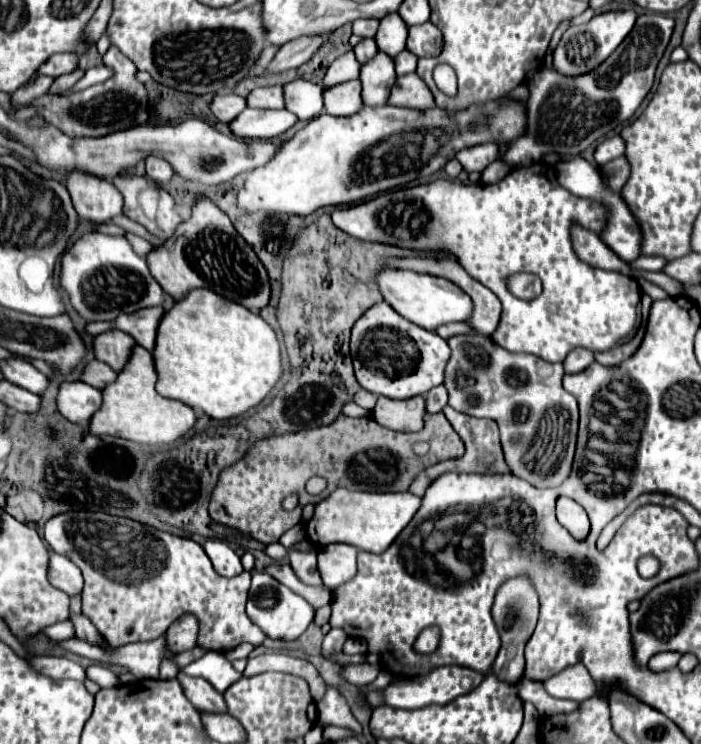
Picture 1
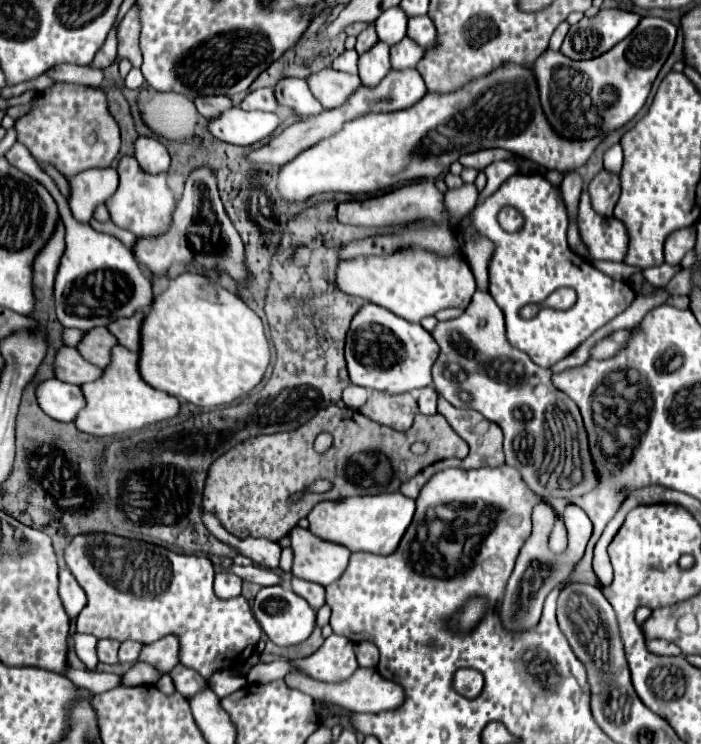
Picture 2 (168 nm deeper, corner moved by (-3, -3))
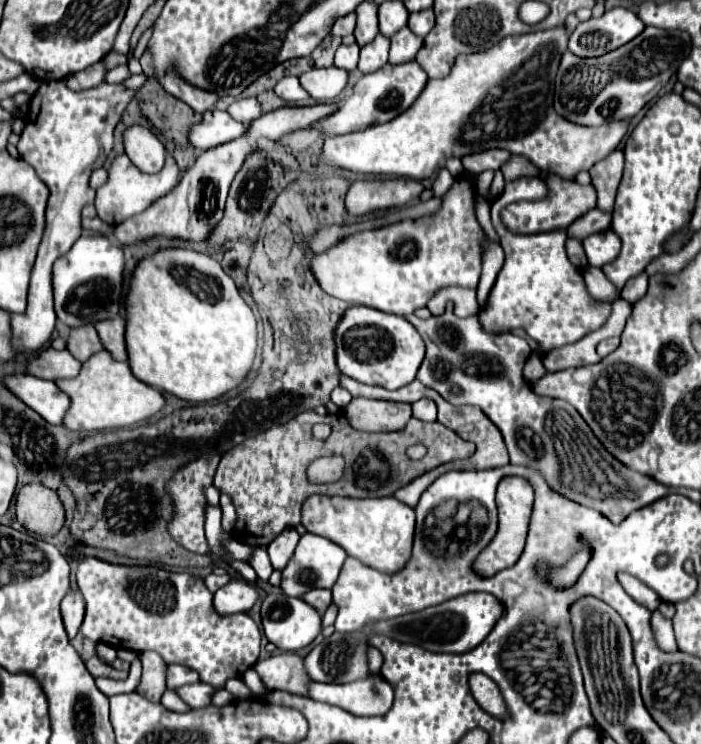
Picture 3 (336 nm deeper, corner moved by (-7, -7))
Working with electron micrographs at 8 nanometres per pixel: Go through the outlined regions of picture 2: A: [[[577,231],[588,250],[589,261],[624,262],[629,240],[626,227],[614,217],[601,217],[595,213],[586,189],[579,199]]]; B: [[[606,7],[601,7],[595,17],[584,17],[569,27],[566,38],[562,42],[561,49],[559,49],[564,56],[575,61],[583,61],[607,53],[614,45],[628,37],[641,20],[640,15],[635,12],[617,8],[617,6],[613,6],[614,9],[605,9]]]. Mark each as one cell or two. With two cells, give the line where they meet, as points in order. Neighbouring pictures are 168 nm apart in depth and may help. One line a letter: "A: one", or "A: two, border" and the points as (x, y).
A: one
B: one

